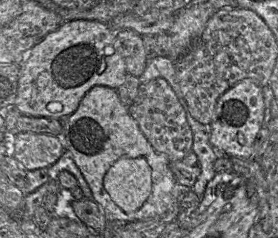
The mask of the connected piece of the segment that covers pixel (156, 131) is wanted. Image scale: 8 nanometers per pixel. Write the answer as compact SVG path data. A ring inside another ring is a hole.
M164 78L141 83L138 95L129 107L129 113L152 147L164 154L170 163L182 160L192 150L193 133L185 110Z

